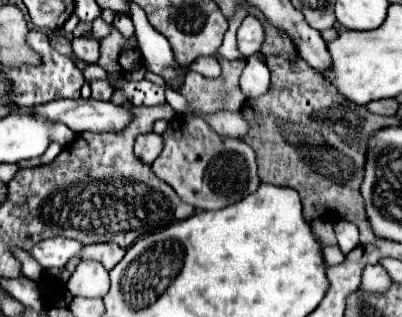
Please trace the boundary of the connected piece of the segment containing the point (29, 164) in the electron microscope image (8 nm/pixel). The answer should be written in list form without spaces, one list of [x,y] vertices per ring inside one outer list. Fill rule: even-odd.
[[[50,142],[50,146],[46,148],[46,152],[38,158],[32,158],[32,160],[20,160],[18,166],[20,168],[36,168],[36,166],[44,166],[44,164],[50,164],[58,154],[60,154],[62,146],[58,142]]]

